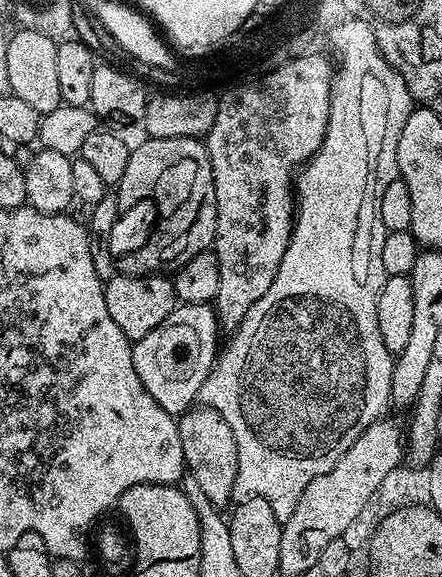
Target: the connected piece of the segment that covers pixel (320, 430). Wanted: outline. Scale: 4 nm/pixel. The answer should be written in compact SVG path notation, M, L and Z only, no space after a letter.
M346 17L345 22L341 22L329 34L329 42L335 49L341 53L341 63L338 61L335 66L335 74L333 80L333 91L331 92L331 108L329 109L329 119L327 120L327 132L323 136L323 144L319 148L319 152L315 152L309 157L308 162L297 171L295 175L295 221L293 223L293 235L287 244L287 250L283 252L283 260L279 264L279 272L275 272L275 280L271 280L271 288L267 288L267 292L263 292L263 296L259 296L259 300L255 300L255 304L251 304L251 312L247 312L247 316L243 316L243 320L239 324L237 330L232 331L229 347L220 351L219 357L213 364L213 371L207 376L205 386L207 390L213 393L211 405L214 410L220 412L223 420L227 420L227 424L231 424L231 432L235 436L235 444L237 445L237 475L235 476L235 488L233 489L233 502L238 503L244 501L248 497L262 497L267 500L271 506L275 516L279 522L284 524L287 516L291 516L291 512L295 512L295 504L299 504L299 496L303 496L303 488L307 488L307 484L311 484L311 480L315 480L315 476L323 476L323 472L331 472L331 468L335 468L335 464L339 460L339 456L343 456L343 452L347 452L347 448L351 448L351 444L355 444L355 440L359 440L359 436L366 428L378 418L386 413L385 409L390 409L391 403L391 372L393 371L394 355L383 344L383 338L379 333L379 324L375 320L375 304L379 300L379 292L383 288L386 280L385 269L383 268L383 240L386 236L385 225L383 224L383 216L379 216L379 200L383 196L383 192L387 189L387 184L391 184L399 176L397 173L397 145L399 144L399 132L403 132L403 124L407 124L407 116L415 109L415 99L409 93L407 84L403 80L403 76L398 70L392 66L388 60L381 54L381 49L377 47L375 36L371 32L371 28L367 28L367 24L363 24L357 18Z

